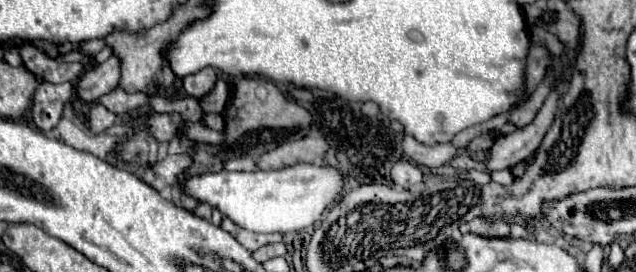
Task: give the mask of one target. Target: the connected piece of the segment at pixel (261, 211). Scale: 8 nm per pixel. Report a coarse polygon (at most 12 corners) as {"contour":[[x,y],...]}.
{"contour":[[332,165],[208,173],[198,201],[254,233],[312,227],[342,193]]}

